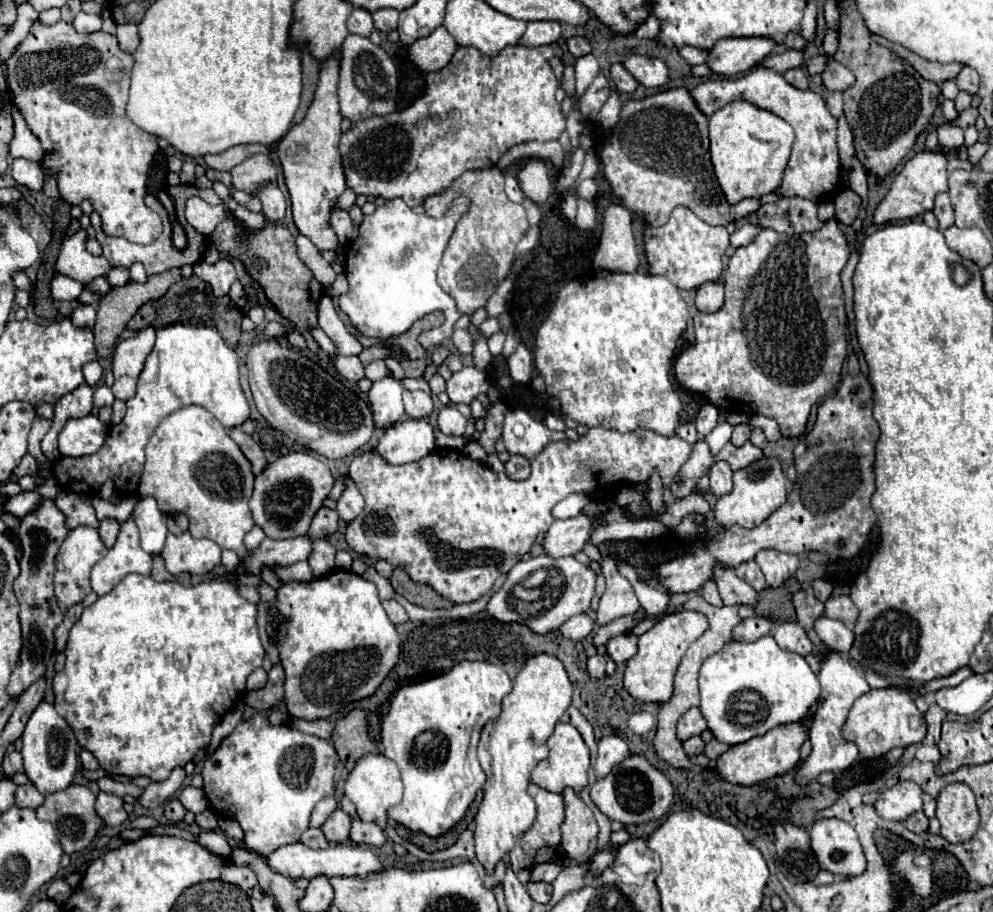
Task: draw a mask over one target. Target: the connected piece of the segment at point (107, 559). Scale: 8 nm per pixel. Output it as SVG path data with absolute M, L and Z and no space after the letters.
M126 520L120 526L116 544L108 554L92 568L92 590L102 596L108 594L126 574L150 574L152 556L140 548L140 534L134 520Z

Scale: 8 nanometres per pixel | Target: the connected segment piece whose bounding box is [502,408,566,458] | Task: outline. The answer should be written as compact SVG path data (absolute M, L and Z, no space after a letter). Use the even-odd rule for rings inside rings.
M516 408L506 414L504 432L502 432L504 446L510 454L520 454L532 458L544 450L550 442L566 440L564 432L552 432L542 422L536 422L528 412Z

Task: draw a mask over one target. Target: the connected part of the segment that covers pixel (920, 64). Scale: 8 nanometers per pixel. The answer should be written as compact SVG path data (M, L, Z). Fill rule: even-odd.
M872 34L872 38L874 38L878 44L890 48L892 52L896 52L902 60L908 60L924 80L932 80L932 82L936 82L936 84L942 84L942 82L946 82L946 80L954 80L954 78L958 76L960 68L962 68L960 62L940 64L940 62L924 60L924 58L920 58L918 54L910 52L908 48L904 48L904 46L900 46L900 44L894 44L894 42L890 42L890 40L882 38L882 36L876 36L876 34Z

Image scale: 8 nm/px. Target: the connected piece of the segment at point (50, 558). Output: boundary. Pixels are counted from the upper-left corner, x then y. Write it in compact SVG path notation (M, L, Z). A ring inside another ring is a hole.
M42 500L40 508L32 514L28 514L20 526L18 526L18 538L22 546L22 558L20 558L20 576L14 582L14 592L20 602L20 624L22 624L22 652L18 658L16 668L12 670L8 694L10 698L18 698L32 682L40 680L46 670L48 662L54 654L54 630L58 624L62 624L64 614L56 604L54 596L54 558L58 554L60 544L64 542L68 530L64 528L64 516L56 508L52 500Z

